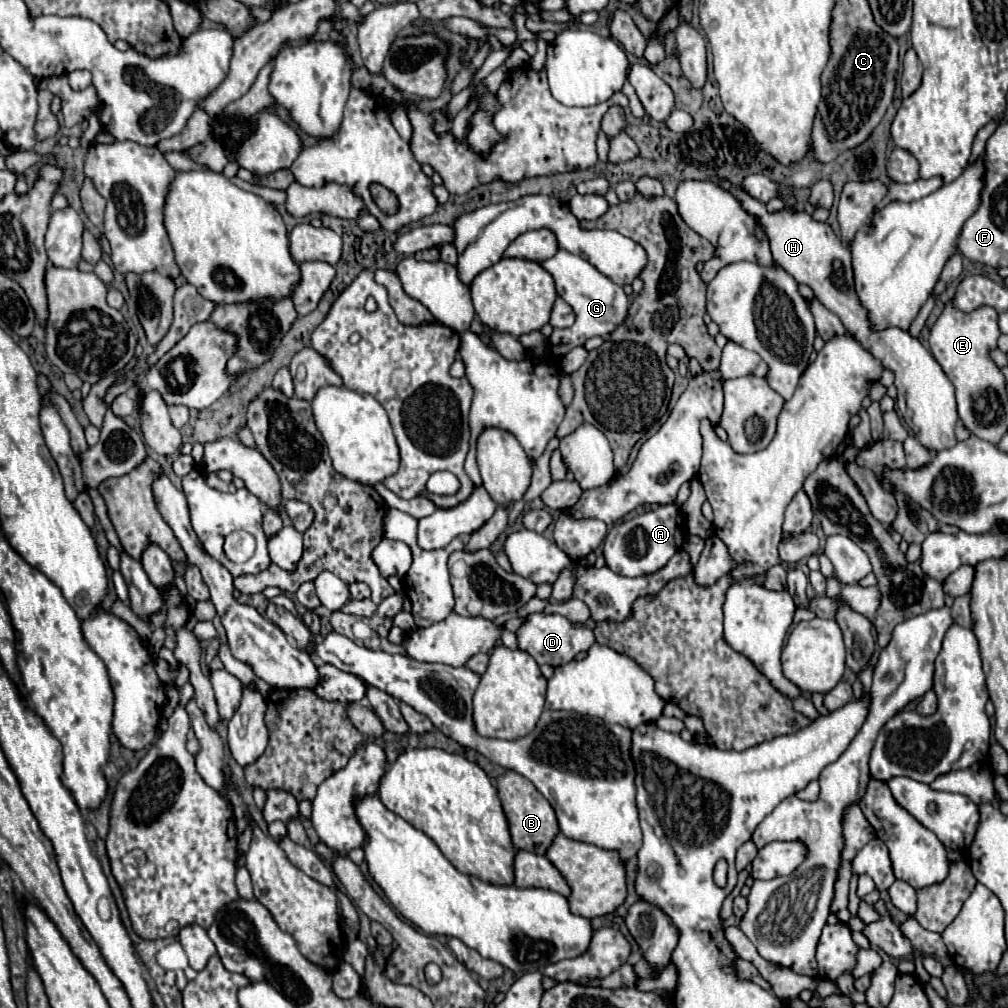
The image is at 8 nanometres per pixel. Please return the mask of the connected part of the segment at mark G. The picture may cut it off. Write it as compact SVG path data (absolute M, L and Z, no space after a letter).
M557 250L557 254L549 260L543 262L543 268L555 278L557 294L573 308L575 312L575 324L565 330L553 330L549 342L551 342L551 354L561 358L565 356L571 348L583 346L585 340L593 336L607 336L611 334L617 326L625 322L627 310L629 310L629 298L623 292L621 286L613 284L605 274L597 272L593 264L589 264L585 258L569 254L565 250Z

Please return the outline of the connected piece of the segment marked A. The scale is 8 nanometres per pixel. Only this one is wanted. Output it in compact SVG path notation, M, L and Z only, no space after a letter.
M665 504L657 510L639 514L631 520L617 524L605 538L603 556L607 566L623 576L643 576L653 574L663 568L669 558L681 548L685 540L685 518L677 504Z

